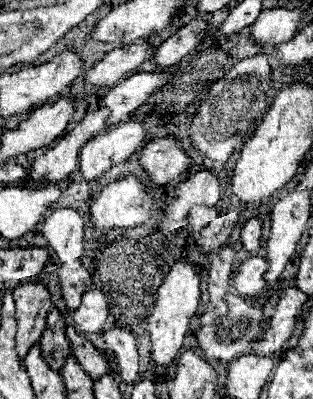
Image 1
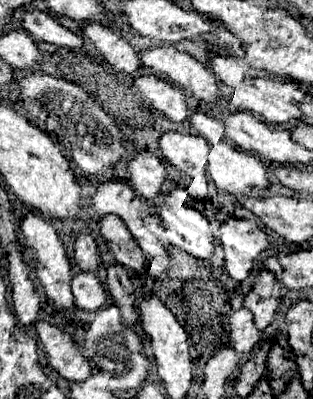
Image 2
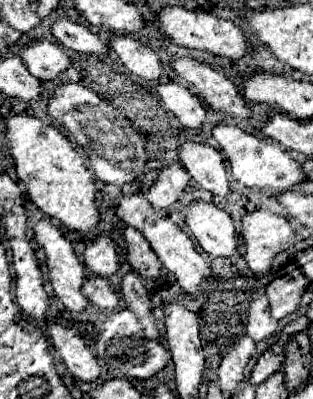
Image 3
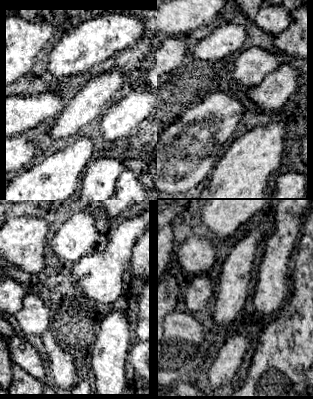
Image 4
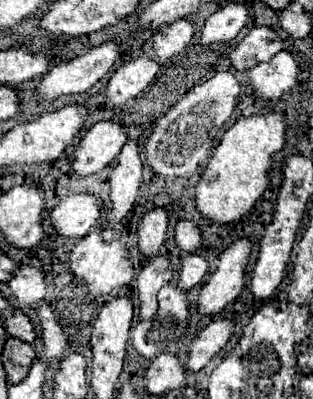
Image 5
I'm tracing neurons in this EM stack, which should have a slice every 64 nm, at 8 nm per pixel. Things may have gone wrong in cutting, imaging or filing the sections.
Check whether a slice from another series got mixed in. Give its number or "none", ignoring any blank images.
none

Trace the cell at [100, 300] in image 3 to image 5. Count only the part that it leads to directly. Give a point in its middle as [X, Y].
[191, 274]

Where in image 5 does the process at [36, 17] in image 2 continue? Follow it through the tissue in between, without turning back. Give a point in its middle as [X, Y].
[224, 25]

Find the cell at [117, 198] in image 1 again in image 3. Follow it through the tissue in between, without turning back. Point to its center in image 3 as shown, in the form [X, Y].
[215, 234]

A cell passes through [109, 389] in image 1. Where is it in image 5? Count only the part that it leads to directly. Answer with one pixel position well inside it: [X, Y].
[27, 396]

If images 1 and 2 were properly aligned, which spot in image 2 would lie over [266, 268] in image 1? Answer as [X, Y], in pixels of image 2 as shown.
[62, 288]

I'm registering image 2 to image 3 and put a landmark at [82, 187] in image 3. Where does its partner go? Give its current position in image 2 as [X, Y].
[74, 185]

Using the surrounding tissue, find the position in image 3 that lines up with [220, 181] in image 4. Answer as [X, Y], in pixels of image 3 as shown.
[86, 183]

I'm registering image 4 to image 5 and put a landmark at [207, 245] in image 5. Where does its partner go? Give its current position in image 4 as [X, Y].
[202, 267]

